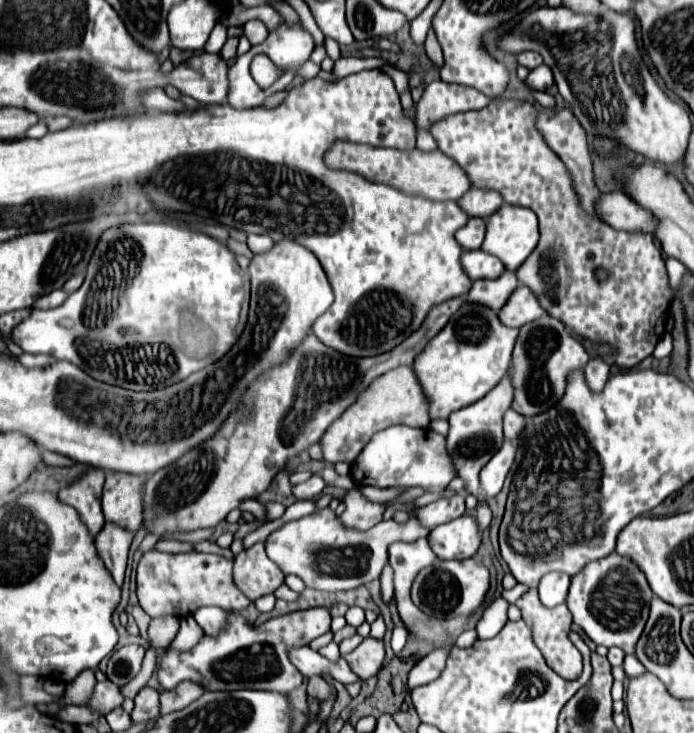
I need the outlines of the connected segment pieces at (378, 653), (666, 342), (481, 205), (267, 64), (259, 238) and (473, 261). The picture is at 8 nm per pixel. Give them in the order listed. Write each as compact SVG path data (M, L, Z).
M371 637L363 639L363 643L355 651L343 655L343 659L349 663L353 673L363 681L377 675L377 671L381 669L383 657L385 657L383 641L371 639Z
M665 333L665 335L661 337L661 341L657 343L657 347L655 347L655 351L653 351L653 357L655 357L655 359L669 357L669 355L671 355L671 349L673 349L673 345L671 345L671 335Z
M469 189L465 197L459 199L459 205L471 215L471 217L489 217L493 211L497 211L503 205L503 199L493 189Z
M257 55L251 63L251 75L259 87L273 85L273 81L277 81L285 71L287 69L279 69L277 65L273 65L273 61L267 55Z
M249 235L247 245L249 245L249 249L251 249L253 253L267 253L267 251L271 251L273 241L271 241L271 237L267 237L267 235Z
M481 249L463 251L461 263L465 265L465 271L469 273L469 277L473 277L473 281L475 279L493 279L505 271L505 265L501 263L501 259L489 255Z

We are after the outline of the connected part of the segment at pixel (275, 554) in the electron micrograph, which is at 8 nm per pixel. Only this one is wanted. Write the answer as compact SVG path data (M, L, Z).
M323 509L319 513L301 517L297 521L285 523L281 529L273 531L267 537L267 553L269 559L275 561L285 575L293 573L303 579L307 587L321 591L345 591L355 589L359 585L367 585L381 577L383 567L387 565L387 547L395 541L417 541L419 537L427 537L431 529L425 529L415 513L409 515L405 523L397 523L395 519L381 521L367 533L357 533L345 529L331 509Z

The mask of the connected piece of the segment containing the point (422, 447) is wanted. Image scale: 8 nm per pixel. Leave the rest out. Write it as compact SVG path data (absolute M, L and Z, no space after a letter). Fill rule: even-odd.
M393 425L371 437L371 441L353 461L351 477L359 485L371 485L377 489L423 487L429 493L439 493L453 479L453 469L449 469L449 457L445 457L443 435L431 429L413 429L407 425Z

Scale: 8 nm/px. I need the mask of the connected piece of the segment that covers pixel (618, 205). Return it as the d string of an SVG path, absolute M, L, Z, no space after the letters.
M623 193L601 195L601 217L605 217L605 223L613 229L649 235L653 235L659 225L659 219L651 211L643 209Z

